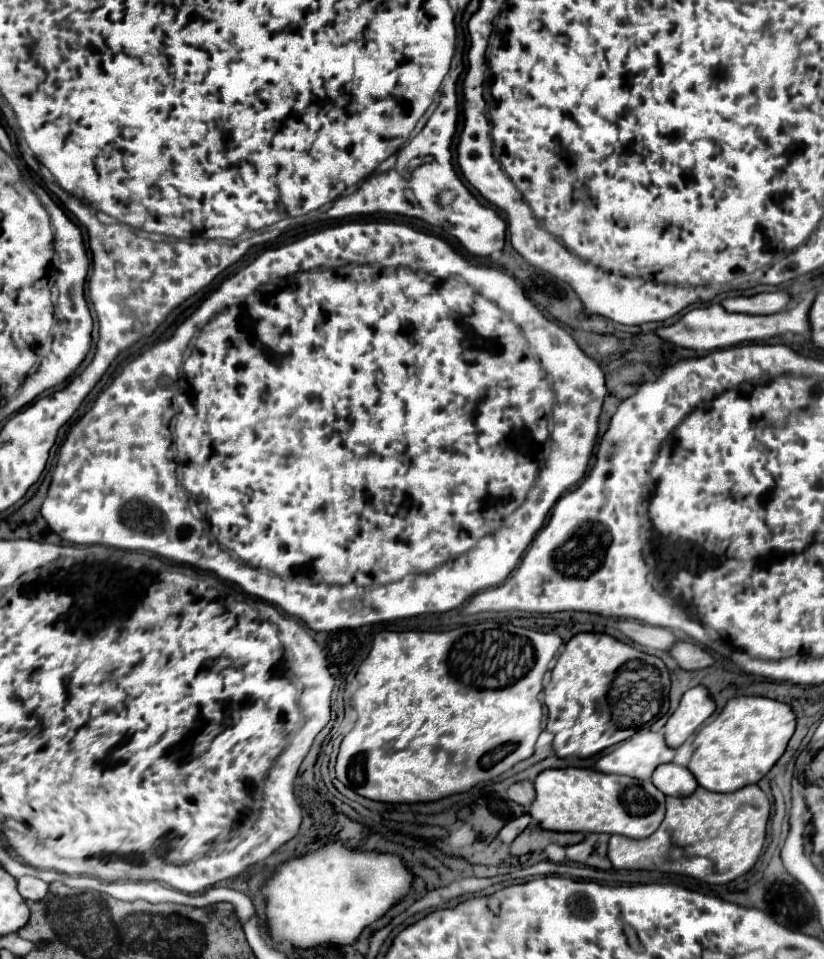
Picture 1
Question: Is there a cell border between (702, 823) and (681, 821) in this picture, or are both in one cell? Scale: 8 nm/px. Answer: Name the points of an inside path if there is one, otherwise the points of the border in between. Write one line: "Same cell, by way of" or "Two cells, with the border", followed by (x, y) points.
Same cell, by way of (691, 821)

